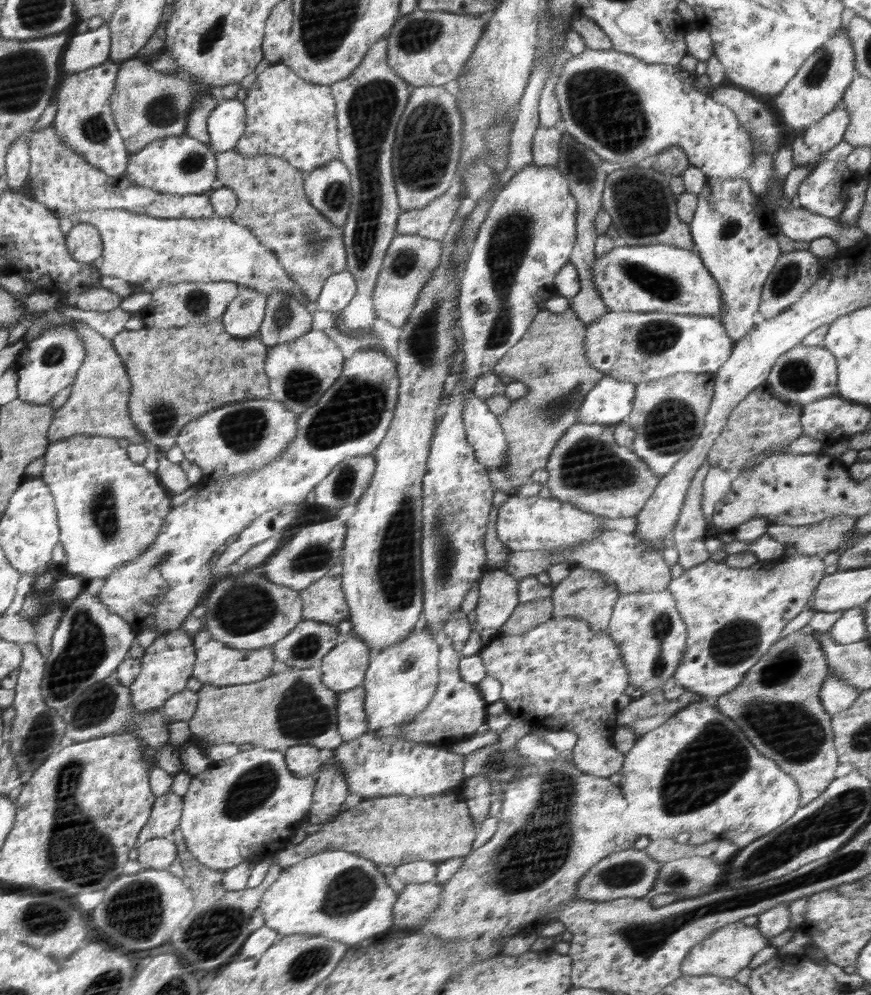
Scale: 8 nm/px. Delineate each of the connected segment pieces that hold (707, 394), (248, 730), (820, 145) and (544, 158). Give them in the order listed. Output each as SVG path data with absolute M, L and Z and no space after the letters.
M678 373L636 385L632 408L625 421L635 431L635 438L627 448L634 451L656 475L659 475L660 480L688 454L703 433L707 413L714 403L715 376L716 373Z
M319 666L307 669L281 667L263 681L221 687L205 683L199 692L200 708L190 721L194 736L210 738L216 745L246 744L270 750L309 744L336 749L343 742L339 730L339 693L322 681Z
M840 100L828 116L820 118L820 121L805 130L803 141L806 148L813 153L822 154L834 148L846 136L852 113L844 109L843 105L844 101Z
M538 126L532 138L532 162L536 166L554 166L560 158L560 140L562 128L542 128Z

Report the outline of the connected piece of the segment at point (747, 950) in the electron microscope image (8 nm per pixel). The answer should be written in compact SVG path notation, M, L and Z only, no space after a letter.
M746 921L732 922L727 926L714 930L712 934L708 934L702 942L691 949L686 960L682 963L682 975L715 974L721 977L733 978L739 970L749 966L756 952L760 952L766 946L770 946L768 938L754 924Z

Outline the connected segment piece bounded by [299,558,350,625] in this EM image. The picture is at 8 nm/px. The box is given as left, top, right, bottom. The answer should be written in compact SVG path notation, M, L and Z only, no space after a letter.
M343 558L326 576L299 591L303 599L303 620L340 624L348 620L348 603L342 591Z

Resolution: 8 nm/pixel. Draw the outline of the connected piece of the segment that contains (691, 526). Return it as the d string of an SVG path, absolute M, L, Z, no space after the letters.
M706 459L691 481L680 518L674 525L672 542L679 555L677 564L685 570L699 566L711 556L704 546L710 524L704 516L701 500L703 482L711 471L712 465Z

